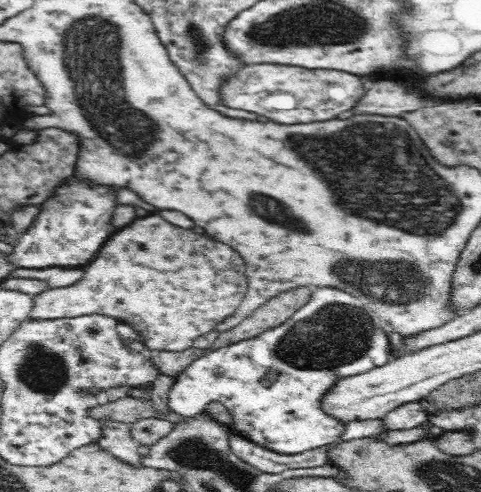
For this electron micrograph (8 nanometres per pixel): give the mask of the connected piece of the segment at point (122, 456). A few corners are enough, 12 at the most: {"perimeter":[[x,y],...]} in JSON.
{"perimeter":[[102,418],[98,449],[139,467],[143,458],[130,424]]}

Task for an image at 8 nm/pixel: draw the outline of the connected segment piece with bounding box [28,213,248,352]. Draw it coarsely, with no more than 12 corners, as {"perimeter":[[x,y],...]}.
{"perimeter":[[156,213],[28,319],[111,316],[180,352],[233,315],[232,247]]}

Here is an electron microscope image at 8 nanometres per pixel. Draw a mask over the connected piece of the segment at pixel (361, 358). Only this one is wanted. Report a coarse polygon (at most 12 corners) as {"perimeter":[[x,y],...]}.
{"perimeter":[[330,287],[175,377],[181,417],[222,402],[278,454],[336,442],[320,398],[390,358]]}

